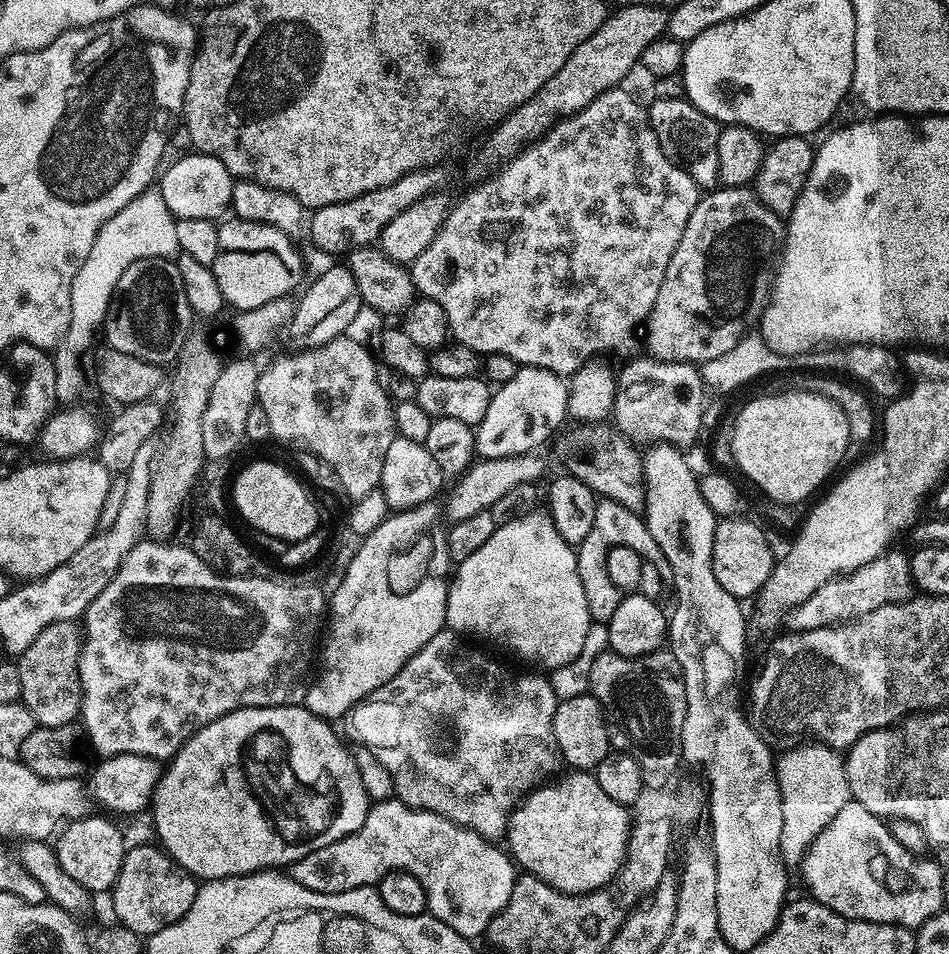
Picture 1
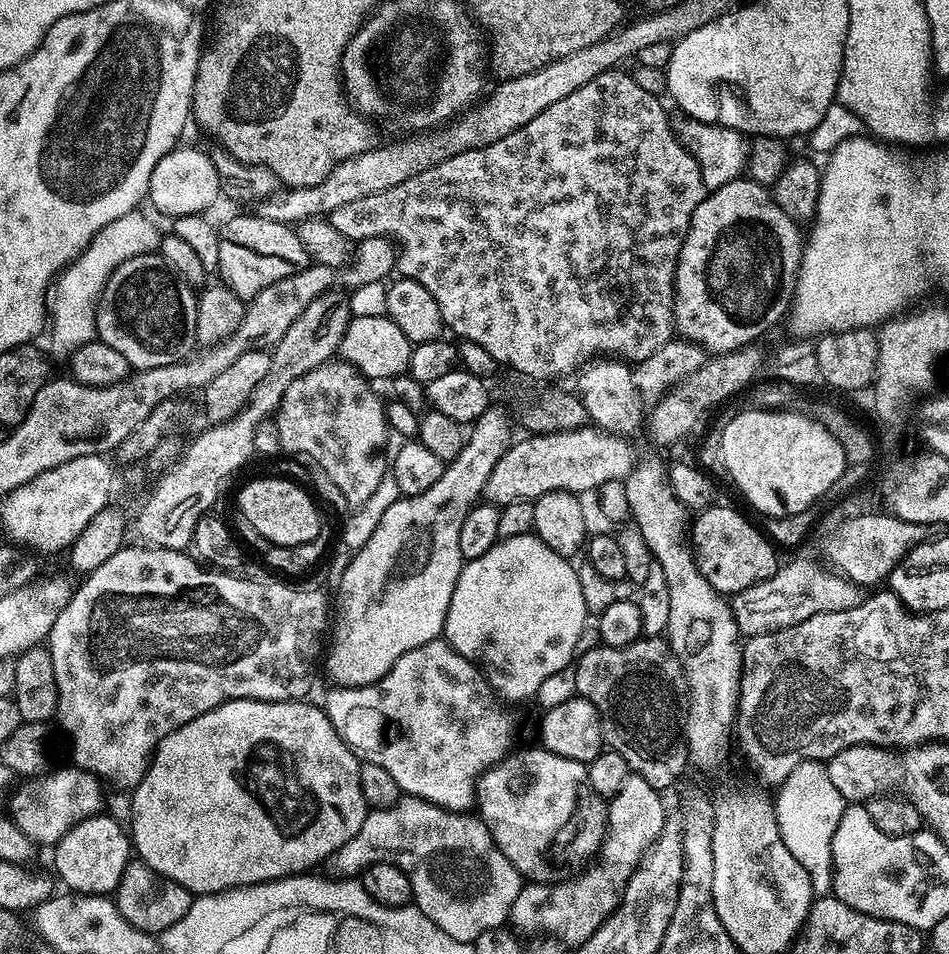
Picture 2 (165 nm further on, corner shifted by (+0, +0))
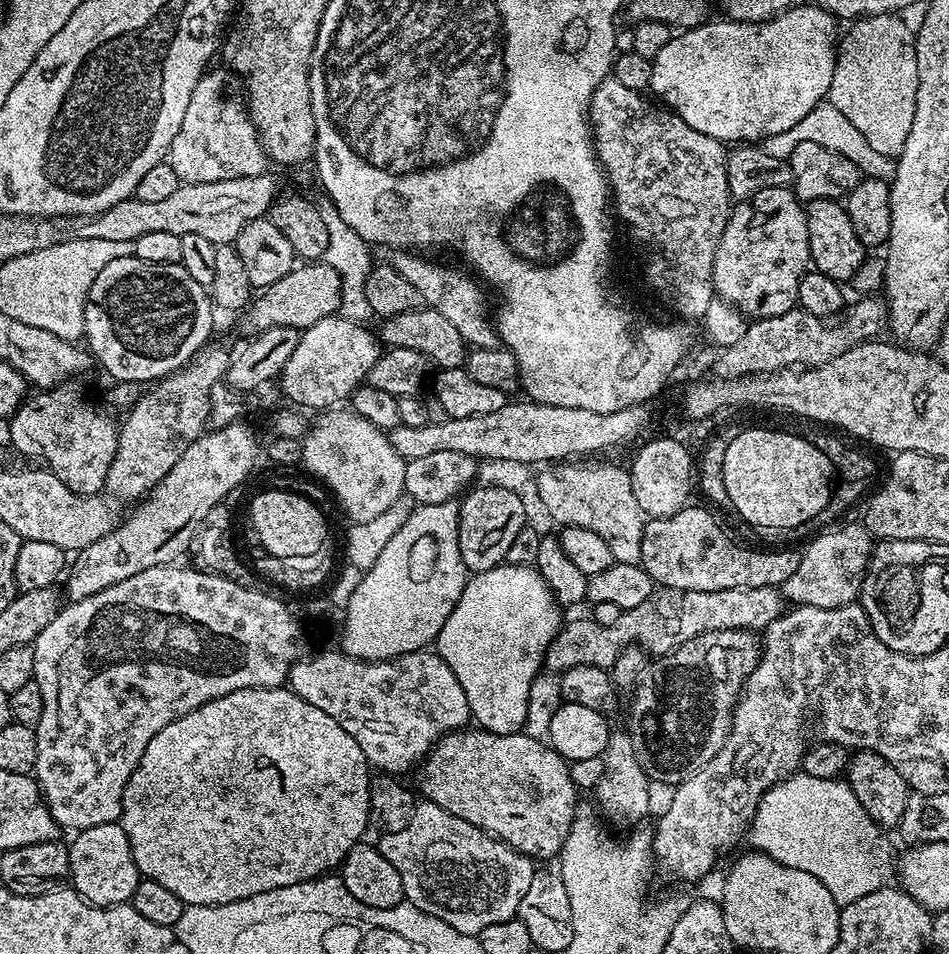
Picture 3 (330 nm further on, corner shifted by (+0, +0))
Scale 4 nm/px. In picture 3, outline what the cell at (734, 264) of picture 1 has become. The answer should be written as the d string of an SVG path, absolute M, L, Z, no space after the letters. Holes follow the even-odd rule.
M791 187L762 190L752 199L737 203L728 213L728 221L714 254L712 287L715 295L727 304L734 305L742 315L752 320L774 318L797 307L800 279L810 268L805 211L805 205L796 199Z

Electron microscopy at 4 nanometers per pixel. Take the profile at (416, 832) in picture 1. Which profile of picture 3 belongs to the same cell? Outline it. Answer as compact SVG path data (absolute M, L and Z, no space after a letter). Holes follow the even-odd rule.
M429 800L417 803L406 830L386 832L379 838L380 853L402 878L405 901L426 910L426 914L434 914L434 918L442 918L454 930L475 937L486 926L516 916L522 894L526 894L530 878L537 871L533 857L501 844L489 832L454 818Z

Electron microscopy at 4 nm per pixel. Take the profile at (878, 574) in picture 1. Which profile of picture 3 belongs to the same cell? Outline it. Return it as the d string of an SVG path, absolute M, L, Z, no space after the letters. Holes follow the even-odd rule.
M750 586L734 590L678 590L653 587L650 598L642 606L621 611L614 626L602 626L602 622L585 618L563 625L554 642L544 653L543 667L557 674L570 670L575 664L611 669L623 648L639 644L645 652L659 658L673 652L678 646L714 630L746 630L759 633L770 626L786 611L786 601L780 588Z

